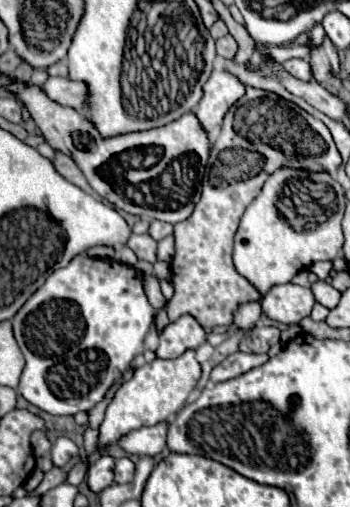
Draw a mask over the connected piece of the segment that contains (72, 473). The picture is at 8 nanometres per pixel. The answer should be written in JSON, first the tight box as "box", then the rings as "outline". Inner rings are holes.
{"box":[66,463,86,485],"outline":[[[76,463],[70,471],[68,471],[68,477],[66,477],[66,483],[70,485],[80,485],[82,479],[86,475],[86,463]]]}

